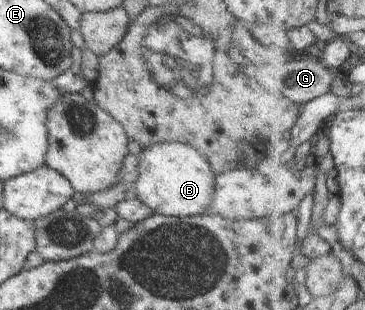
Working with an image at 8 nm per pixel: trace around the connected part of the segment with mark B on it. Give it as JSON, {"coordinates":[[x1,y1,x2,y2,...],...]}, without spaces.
{"coordinates":[[179,142,155,143,139,153,139,175,135,181,137,199,153,214,185,218,202,216,213,199,215,173,207,159,191,145]]}

